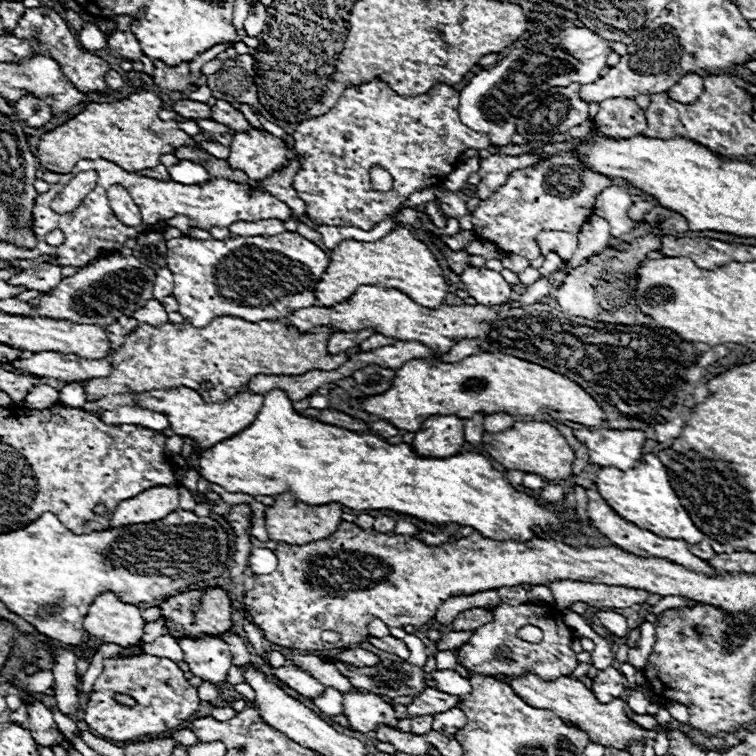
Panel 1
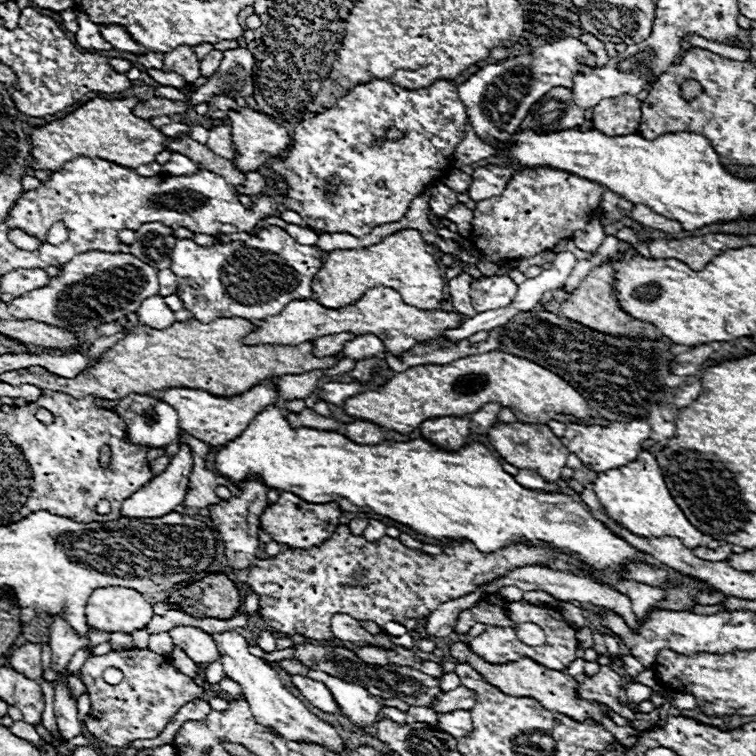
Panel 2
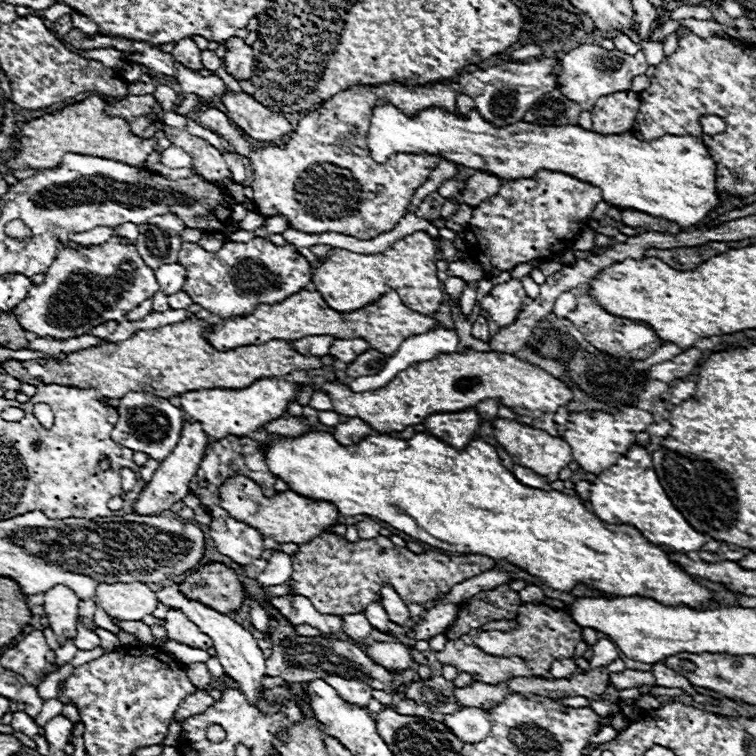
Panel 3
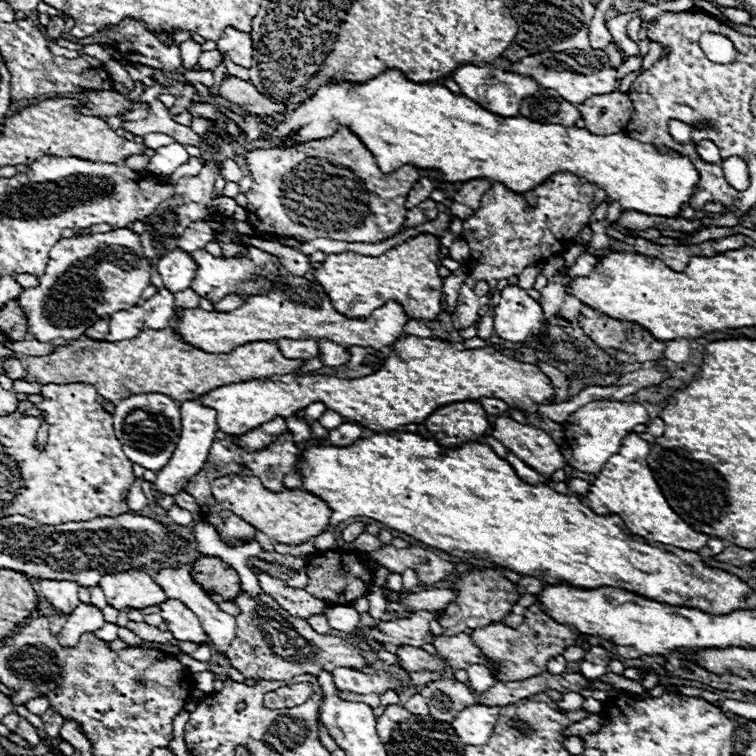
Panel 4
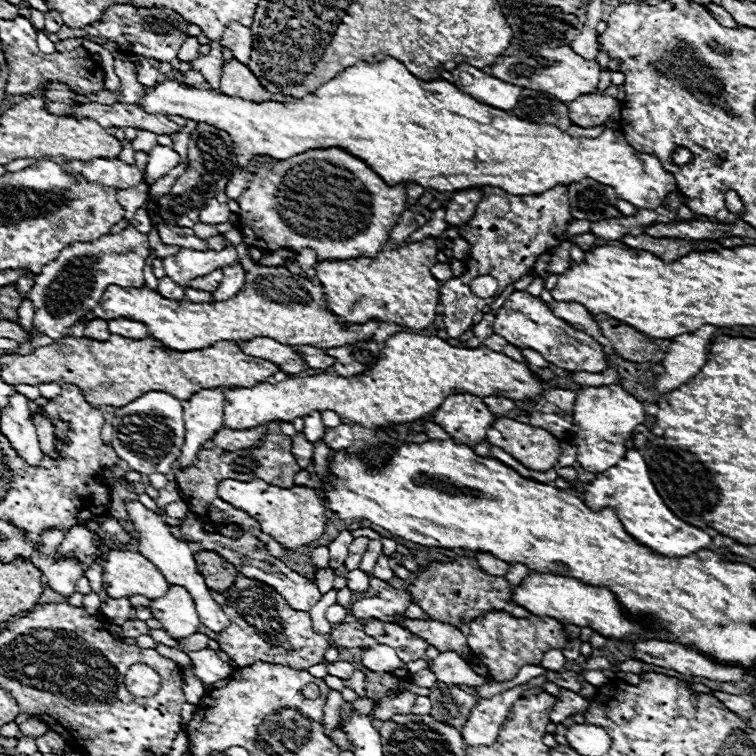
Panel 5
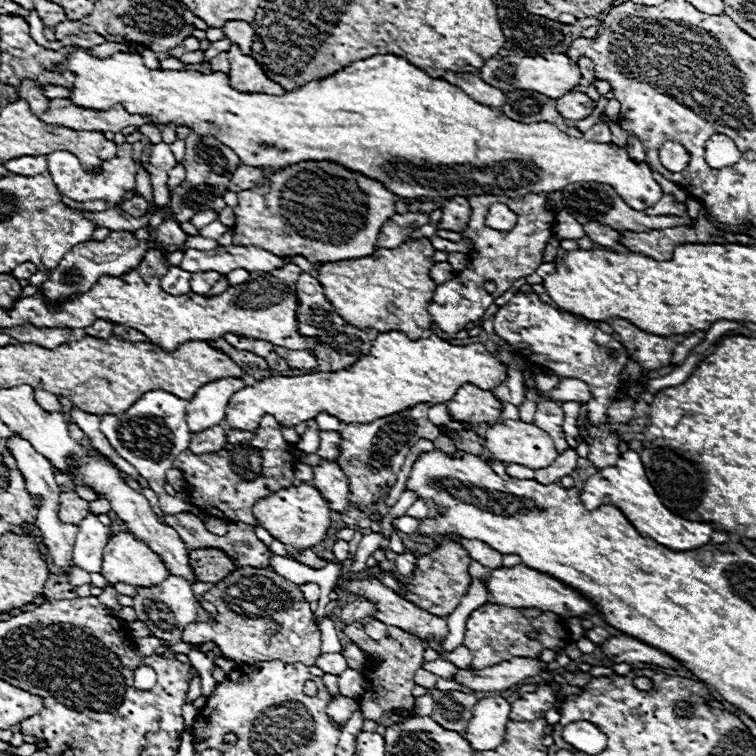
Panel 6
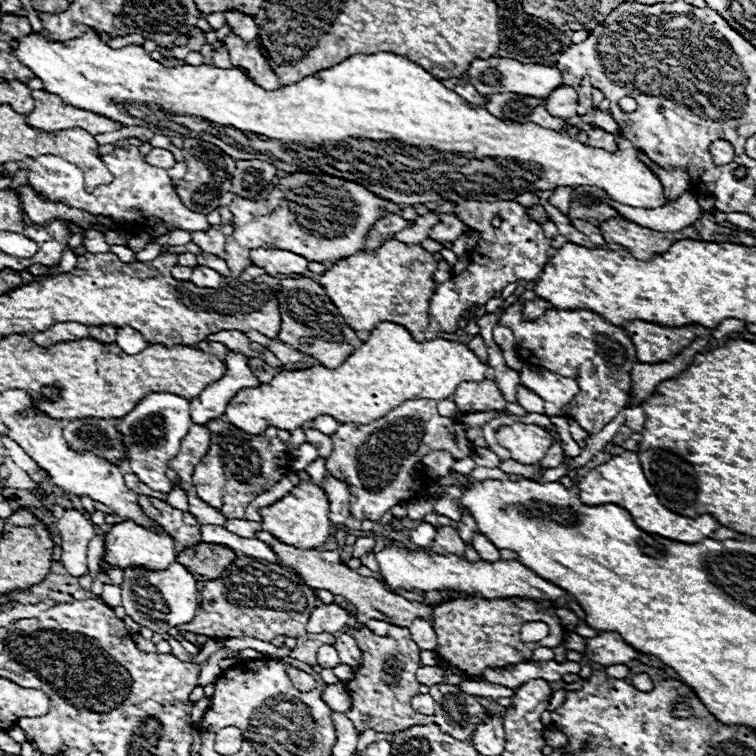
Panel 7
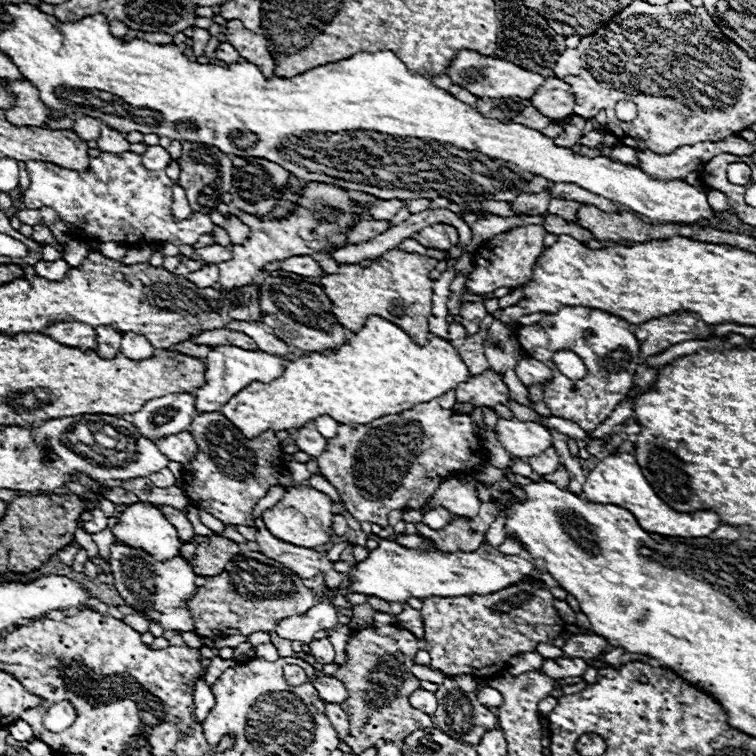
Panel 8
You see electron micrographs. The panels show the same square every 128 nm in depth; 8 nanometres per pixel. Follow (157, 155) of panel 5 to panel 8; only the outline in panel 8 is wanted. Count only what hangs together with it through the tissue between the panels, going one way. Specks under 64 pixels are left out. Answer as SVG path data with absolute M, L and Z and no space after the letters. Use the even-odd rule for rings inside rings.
M148 146L148 150L142 154L142 162L148 170L164 170L170 160L170 154L160 146Z

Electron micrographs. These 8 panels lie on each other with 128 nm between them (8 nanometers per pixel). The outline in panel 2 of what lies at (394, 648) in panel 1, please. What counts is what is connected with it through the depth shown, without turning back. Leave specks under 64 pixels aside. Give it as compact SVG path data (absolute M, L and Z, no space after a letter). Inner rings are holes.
M336 614L332 616L332 634L338 640L348 640L348 642L368 642L372 646L380 646L386 650L392 650L396 644L388 638L388 636L374 636L370 632L366 632L354 618L350 618L348 614Z

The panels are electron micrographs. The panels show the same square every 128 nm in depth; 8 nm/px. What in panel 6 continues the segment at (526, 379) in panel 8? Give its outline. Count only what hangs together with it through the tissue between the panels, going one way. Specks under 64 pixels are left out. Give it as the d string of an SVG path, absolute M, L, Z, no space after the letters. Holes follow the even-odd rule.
M563 377L562 382L548 392L548 396L562 400L563 403L574 401L580 402L580 404L588 404L588 400L592 398L592 392L590 392L588 384L584 384L582 380Z

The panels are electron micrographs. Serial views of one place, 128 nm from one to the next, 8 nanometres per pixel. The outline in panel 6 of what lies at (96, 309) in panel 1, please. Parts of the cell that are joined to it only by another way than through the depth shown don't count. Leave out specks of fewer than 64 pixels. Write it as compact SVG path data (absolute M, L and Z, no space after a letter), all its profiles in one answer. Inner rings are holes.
M112 232L102 242L90 240L88 244L78 244L64 256L64 260L60 260L60 264L54 270L50 270L48 278L42 282L38 292L50 306L58 306L58 302L68 300L72 294L88 292L98 282L100 276L122 276L138 268L140 260L148 250L150 250L148 242L134 238L130 232Z

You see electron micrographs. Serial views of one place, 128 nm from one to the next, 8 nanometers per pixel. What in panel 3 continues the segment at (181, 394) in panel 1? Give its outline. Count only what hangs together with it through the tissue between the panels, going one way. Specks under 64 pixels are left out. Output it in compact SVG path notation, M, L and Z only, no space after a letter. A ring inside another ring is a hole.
M262 378L244 390L212 388L186 392L184 396L178 396L178 402L184 422L200 422L202 430L210 440L222 440L228 434L248 436L266 422L280 418L286 412L288 402L296 400L296 392L298 388L282 378Z

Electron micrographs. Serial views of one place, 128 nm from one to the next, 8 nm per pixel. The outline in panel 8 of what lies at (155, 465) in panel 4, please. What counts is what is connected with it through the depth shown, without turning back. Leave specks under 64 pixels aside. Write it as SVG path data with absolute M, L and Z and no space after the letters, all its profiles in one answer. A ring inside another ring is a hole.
M166 394L154 400L148 400L142 410L132 414L134 428L152 442L178 434L190 428L196 416L194 396L184 394ZM163 469L162 472L156 472L156 474L150 474L148 478L150 478L152 484L158 486L158 488L170 488L170 486L176 482L175 477L172 476L172 472L168 469Z

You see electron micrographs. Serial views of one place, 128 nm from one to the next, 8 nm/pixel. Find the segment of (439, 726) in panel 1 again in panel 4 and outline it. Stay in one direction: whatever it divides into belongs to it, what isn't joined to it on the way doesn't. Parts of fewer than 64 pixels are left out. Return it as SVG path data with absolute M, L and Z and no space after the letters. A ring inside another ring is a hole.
M470 706L458 712L458 716L450 722L456 730L458 738L468 746L482 746L488 744L500 708L490 706Z

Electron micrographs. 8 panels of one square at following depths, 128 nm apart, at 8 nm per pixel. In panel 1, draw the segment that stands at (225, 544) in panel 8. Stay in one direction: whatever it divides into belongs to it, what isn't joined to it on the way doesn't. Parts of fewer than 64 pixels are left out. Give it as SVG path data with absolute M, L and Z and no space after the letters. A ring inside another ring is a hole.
M208 588L208 590L190 590L190 592L182 592L176 596L170 596L168 600L164 600L160 604L162 610L162 618L172 624L178 624L180 628L168 628L168 634L172 634L174 638L182 638L182 636L192 636L192 638L200 638L200 636L222 636L230 626L232 626L232 612L230 612L230 598L224 590L220 588Z

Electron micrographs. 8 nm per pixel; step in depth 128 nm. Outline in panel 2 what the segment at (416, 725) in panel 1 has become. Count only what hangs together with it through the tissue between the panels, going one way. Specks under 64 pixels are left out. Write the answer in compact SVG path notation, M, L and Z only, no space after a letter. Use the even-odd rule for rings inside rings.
M410 706L410 710L406 712L406 722L422 722L422 724L430 724L434 726L438 720L436 720L436 712L432 712L430 708L426 706Z

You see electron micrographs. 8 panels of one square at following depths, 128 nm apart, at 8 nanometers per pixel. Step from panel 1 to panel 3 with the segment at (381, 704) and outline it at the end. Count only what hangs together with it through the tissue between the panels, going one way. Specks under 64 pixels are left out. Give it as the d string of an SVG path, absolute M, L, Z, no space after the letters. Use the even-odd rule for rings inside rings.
M248 596L248 600L246 600L246 604L250 606L250 616L252 616L252 626L258 630L258 632L262 632L264 636L268 636L268 614L266 614L266 610L260 606L260 602L258 600L254 600L254 598L250 598ZM328 674L328 676L324 676L324 682L332 684L332 688L336 688L336 692L342 700L346 700L348 704L354 704L358 708L366 708L372 698L370 696L372 688L360 680L346 680L346 678Z

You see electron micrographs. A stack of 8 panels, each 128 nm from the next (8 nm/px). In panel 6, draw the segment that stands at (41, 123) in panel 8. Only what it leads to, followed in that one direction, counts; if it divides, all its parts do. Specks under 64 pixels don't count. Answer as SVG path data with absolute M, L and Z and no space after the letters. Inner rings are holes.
M54 98L50 100L48 112L40 116L46 124L68 126L72 130L98 130L98 132L122 132L126 126L142 126L154 124L148 116L128 114L120 104L110 110L92 110L92 108L78 108L70 100Z

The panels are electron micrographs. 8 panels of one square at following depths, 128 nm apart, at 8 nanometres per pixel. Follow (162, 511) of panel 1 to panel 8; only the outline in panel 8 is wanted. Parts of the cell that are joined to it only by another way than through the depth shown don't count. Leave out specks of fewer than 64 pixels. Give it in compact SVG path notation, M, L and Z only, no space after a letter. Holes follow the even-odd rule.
M216 346L206 358L206 386L196 392L196 412L220 412L220 408L252 382L272 382L284 372L284 360L266 352L252 352L236 346Z

